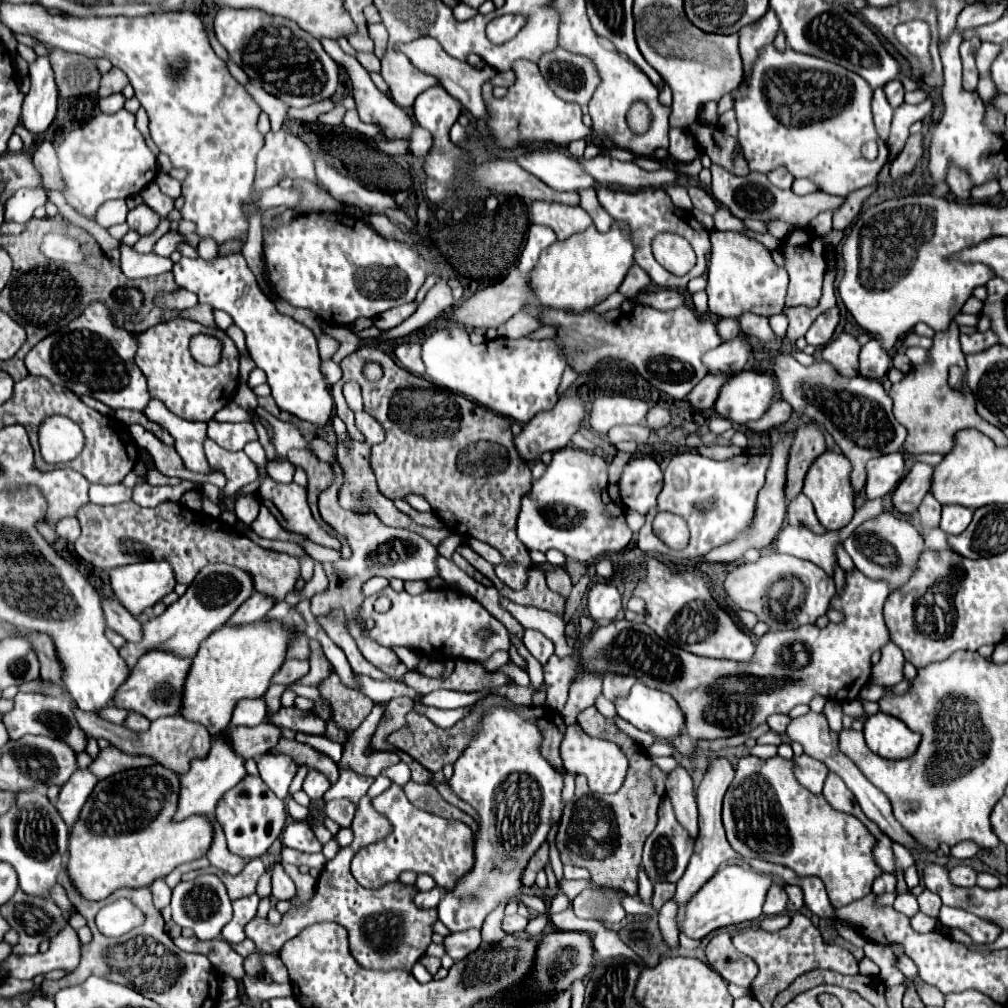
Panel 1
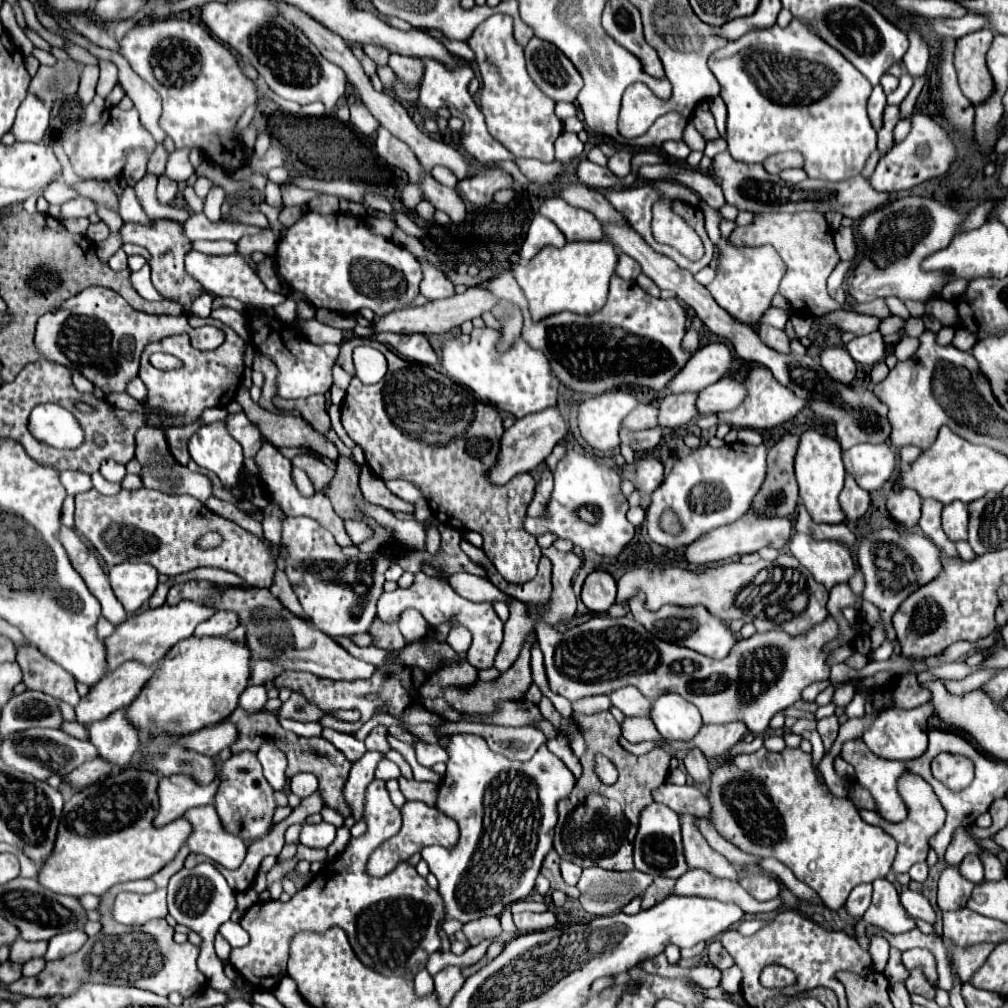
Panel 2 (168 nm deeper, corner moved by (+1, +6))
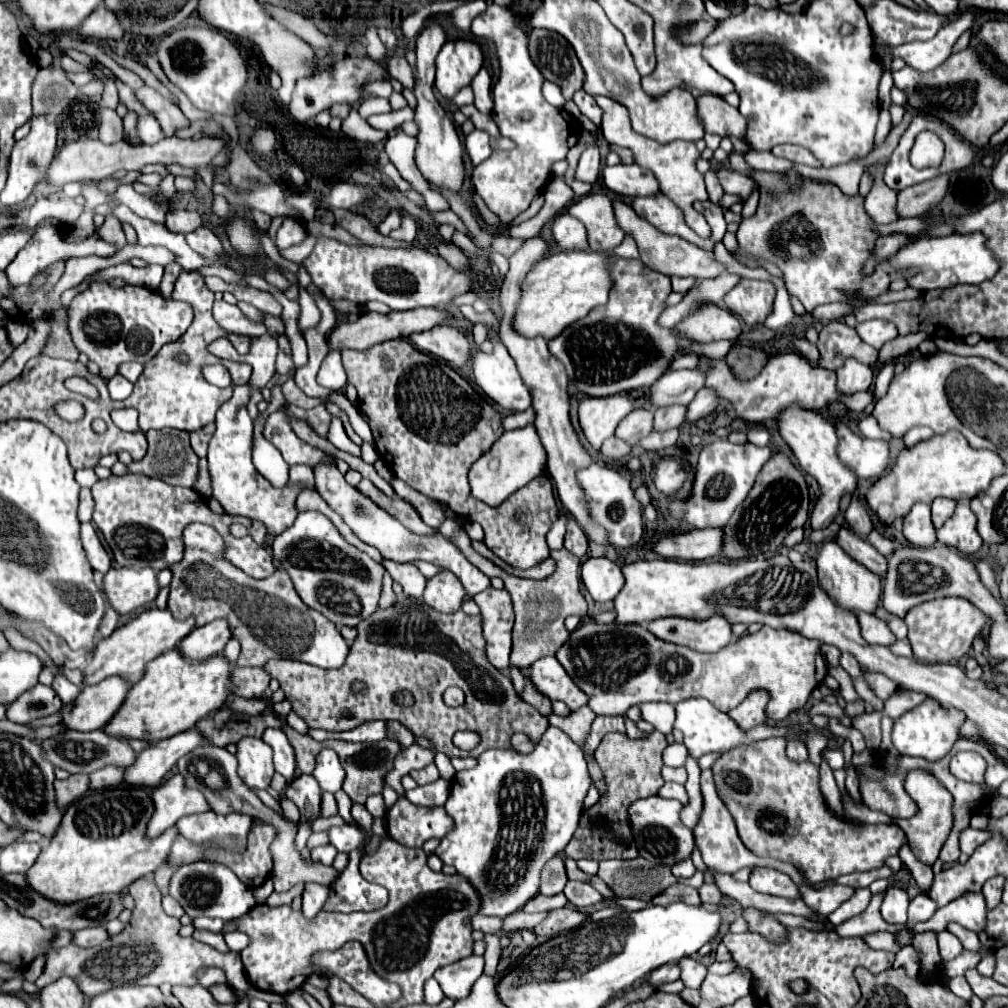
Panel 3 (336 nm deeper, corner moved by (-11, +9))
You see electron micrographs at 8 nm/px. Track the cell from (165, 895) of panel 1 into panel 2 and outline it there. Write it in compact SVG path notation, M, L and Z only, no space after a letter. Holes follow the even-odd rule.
M158 888L152 894L126 894L122 910L122 894L118 894L112 916L122 924L144 924L152 918L164 918L166 910L166 888Z

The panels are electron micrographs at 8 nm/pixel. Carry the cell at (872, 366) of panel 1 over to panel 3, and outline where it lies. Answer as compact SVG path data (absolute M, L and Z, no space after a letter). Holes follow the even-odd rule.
M866 321L866 323L856 323L856 331L860 339L876 349L880 349L886 341L894 339L898 335L898 329L894 323L888 321Z

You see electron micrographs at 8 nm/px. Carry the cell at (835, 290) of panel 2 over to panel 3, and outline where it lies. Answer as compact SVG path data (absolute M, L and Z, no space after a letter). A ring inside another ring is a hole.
M890 233L886 237L880 237L876 241L876 257L878 261L886 261L888 257L892 257L900 247L904 247L910 241L910 237L906 233Z

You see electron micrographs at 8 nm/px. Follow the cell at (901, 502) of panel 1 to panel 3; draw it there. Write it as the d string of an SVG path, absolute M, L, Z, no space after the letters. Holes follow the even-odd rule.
M916 503L904 517L904 537L914 547L934 547L938 543L936 529L930 521L930 505Z

